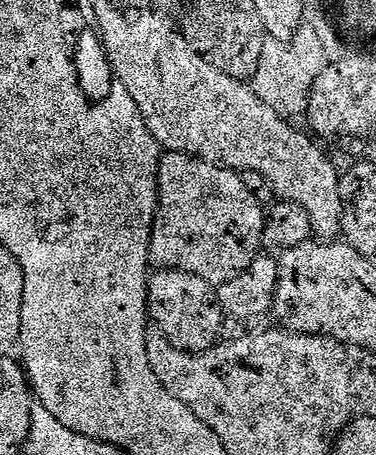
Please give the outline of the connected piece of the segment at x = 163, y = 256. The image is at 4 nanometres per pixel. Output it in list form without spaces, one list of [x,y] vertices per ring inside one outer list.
[[[166,152],[158,167],[158,205],[149,260],[162,269],[190,272],[211,286],[222,285],[258,256],[265,216],[263,204],[248,190],[238,170],[189,153]]]

